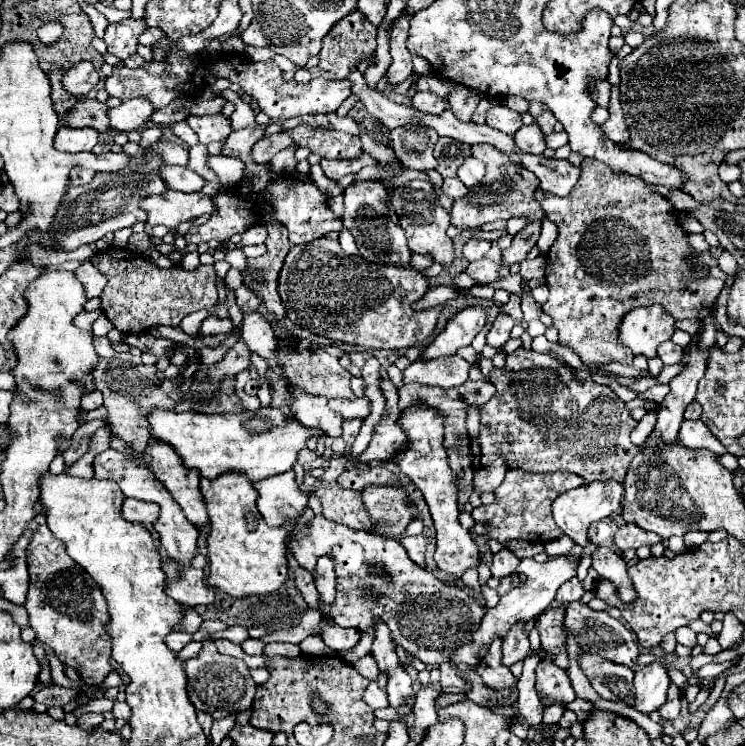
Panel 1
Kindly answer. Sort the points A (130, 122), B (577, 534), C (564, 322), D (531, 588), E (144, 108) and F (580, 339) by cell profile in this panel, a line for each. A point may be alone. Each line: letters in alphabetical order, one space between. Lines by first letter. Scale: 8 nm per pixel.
A E
B
C F
D

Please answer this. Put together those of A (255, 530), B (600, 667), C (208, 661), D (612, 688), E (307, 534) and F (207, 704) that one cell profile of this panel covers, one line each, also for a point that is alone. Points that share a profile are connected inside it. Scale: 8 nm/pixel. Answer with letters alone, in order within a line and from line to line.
A
B D
C F
E

